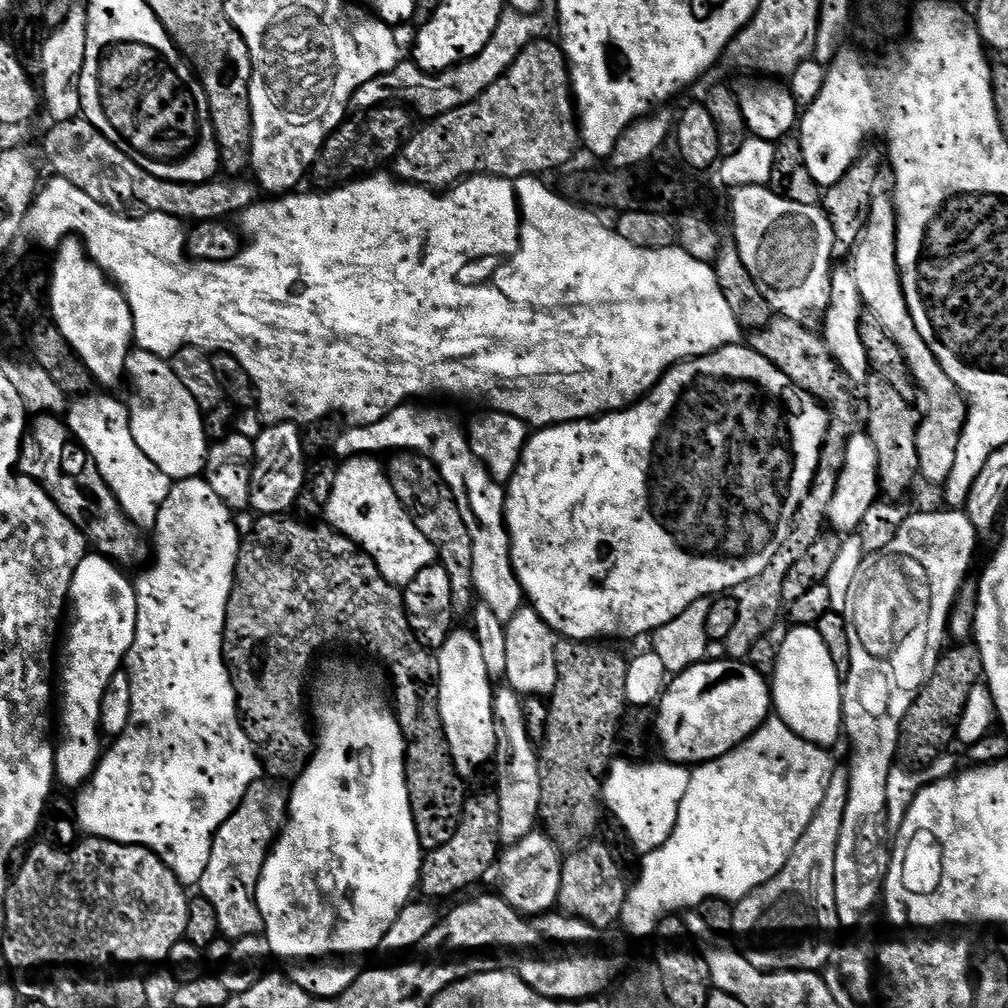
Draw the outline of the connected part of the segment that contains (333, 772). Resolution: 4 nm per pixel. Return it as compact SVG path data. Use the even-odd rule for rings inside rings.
M332 664L324 672L324 677L316 684L316 716L314 712L314 751L311 760L304 768L301 776L297 776L290 788L288 803L288 822L284 831L280 833L280 839L272 845L272 851L268 853L264 869L258 882L256 891L256 905L262 914L264 923L263 936L270 942L270 950L273 957L279 960L313 960L316 964L300 964L293 972L290 979L293 984L317 998L335 998L340 996L356 981L357 969L352 969L348 964L328 964L327 956L340 956L343 952L353 952L356 956L364 956L367 952L379 949L384 943L390 926L405 911L408 899L417 895L420 878L424 870L426 853L420 846L418 830L414 826L414 814L410 802L410 790L408 789L408 766L406 763L406 749L404 747L404 735L400 724L396 720L396 713L390 707L390 696L384 693L382 685L376 681L376 676L368 668L360 664Z

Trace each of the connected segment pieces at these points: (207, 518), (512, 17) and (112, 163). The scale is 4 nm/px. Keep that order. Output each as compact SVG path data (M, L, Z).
M204 478L175 481L166 502L162 502L162 510L158 510L154 529L154 563L147 569L148 574L140 581L137 579L134 584L138 614L134 646L130 646L126 661L126 671L130 678L130 722L123 734L115 737L113 744L116 745L101 755L95 774L89 783L79 789L80 797L76 800L74 820L81 833L97 840L149 848L154 854L158 854L158 858L162 858L162 862L166 862L166 866L170 866L170 870L174 870L180 883L185 886L199 885L200 879L206 874L206 866L210 862L212 844L216 841L218 830L226 822L226 818L230 818L230 814L234 814L234 810L240 806L246 790L250 790L250 786L254 786L257 780L265 775L264 765L260 763L259 756L253 751L253 746L240 724L240 714L236 710L236 691L224 659L224 627L232 587L236 585L236 567L240 561L242 547L242 532L236 529L235 519L237 520L237 517L232 509L226 506L226 502L222 502L222 498L214 492L214 486L210 486Z
M505 10L500 15L500 24L496 27L490 42L474 58L455 64L444 72L427 72L414 62L402 62L394 66L394 70L378 78L370 78L370 82L363 84L356 91L355 107L367 110L389 102L399 102L411 109L417 117L441 116L458 106L474 102L474 98L478 98L487 88L494 86L494 82L498 82L498 78L502 78L502 74L506 74L510 66L514 66L514 62L526 50L526 46L530 46L533 40L542 40L548 35L548 20L544 14L540 12L524 14Z
M83 118L70 121L58 121L44 136L44 156L55 175L66 178L78 190L90 194L98 201L132 200L141 204L148 212L161 212L178 218L181 222L199 222L201 220L227 221L227 216L235 212L247 213L257 203L258 188L251 179L217 178L201 184L170 182L150 174L138 162L134 162L114 142L110 142L94 125Z

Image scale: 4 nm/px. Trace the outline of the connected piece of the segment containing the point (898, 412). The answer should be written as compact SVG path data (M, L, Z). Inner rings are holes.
M869 375L863 381L862 400L867 404L867 435L878 445L880 450L880 490L888 498L904 498L918 480L920 459L918 458L917 436L920 435L921 413L916 413L916 404L901 398L883 378Z

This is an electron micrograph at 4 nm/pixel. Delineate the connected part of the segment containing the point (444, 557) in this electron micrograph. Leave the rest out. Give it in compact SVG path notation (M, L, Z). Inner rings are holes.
M398 452L389 460L392 461L387 461L386 471L394 494L398 494L414 526L418 526L422 535L431 542L444 569L450 574L453 617L471 617L474 601L477 599L474 586L474 546L470 542L470 530L466 530L466 522L462 522L462 514L450 486L446 486L436 463L426 456L414 452Z

